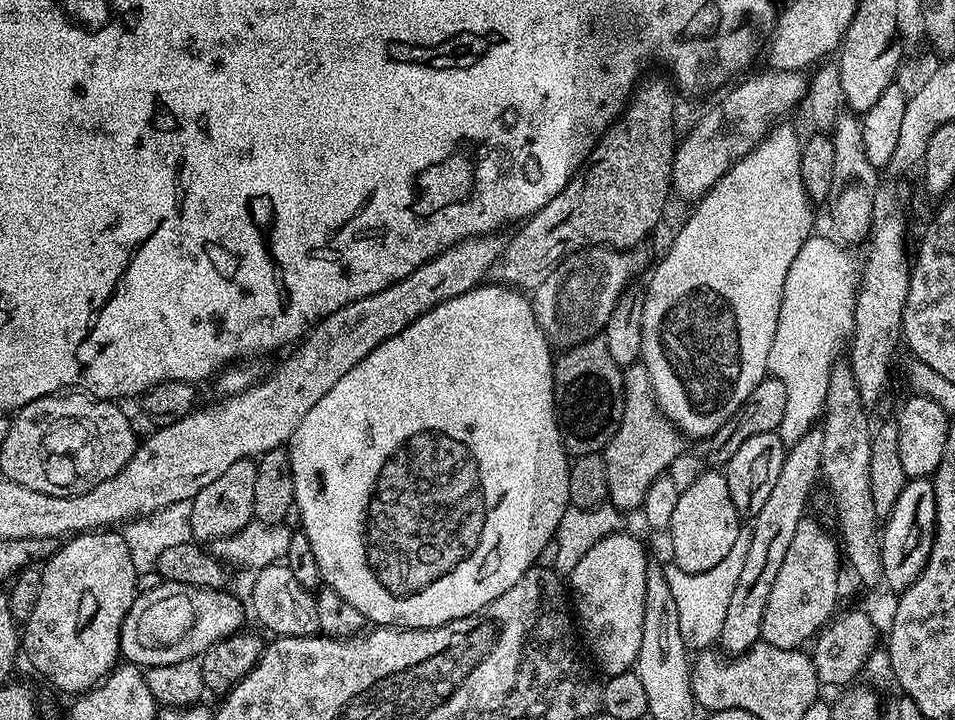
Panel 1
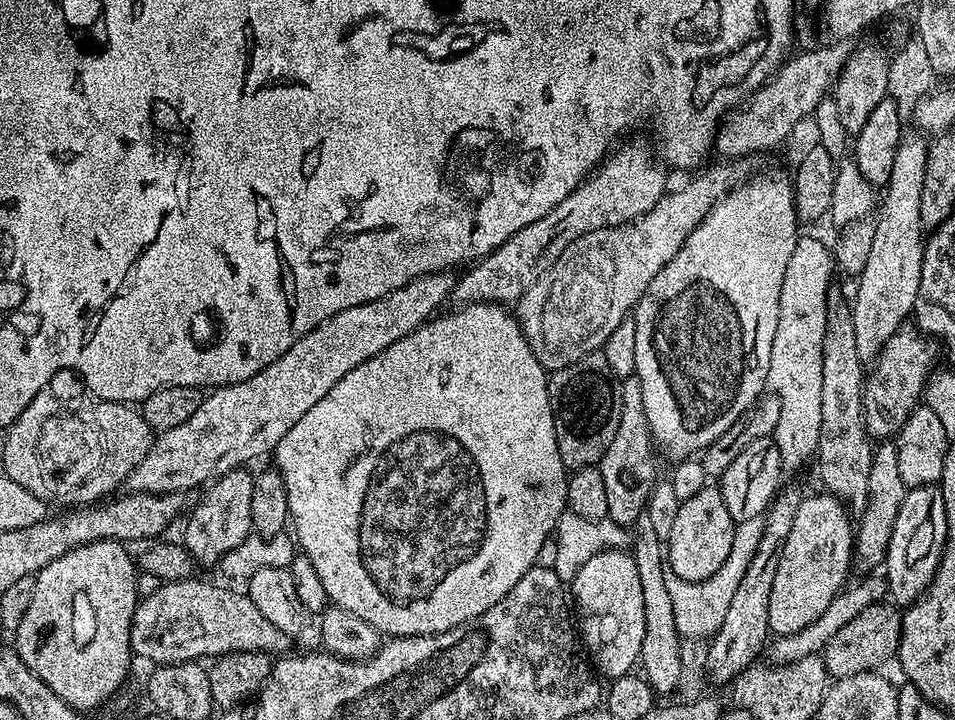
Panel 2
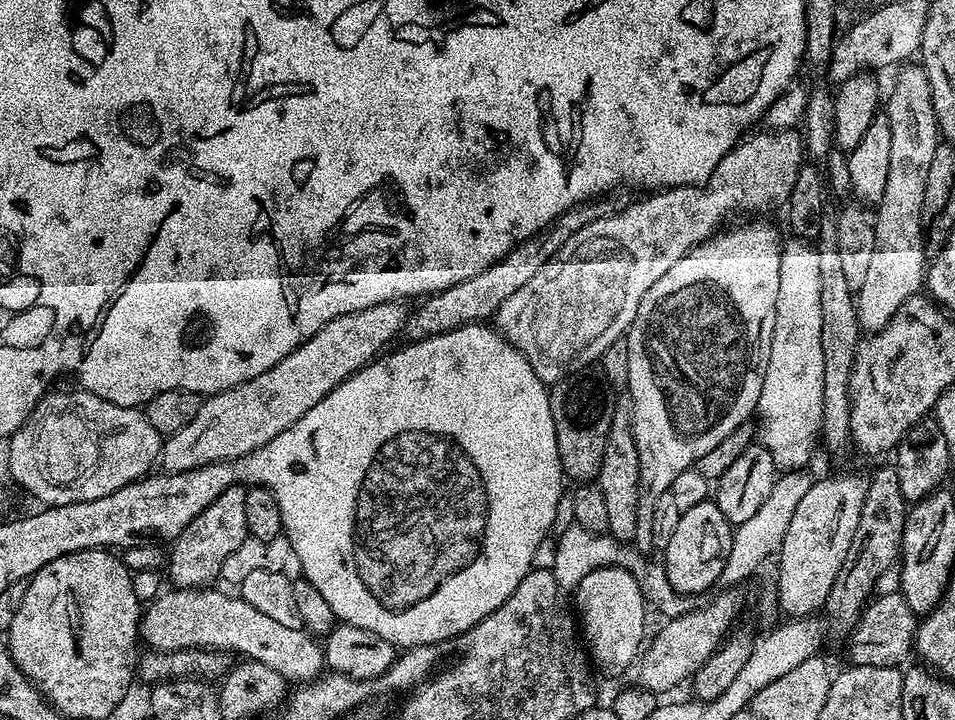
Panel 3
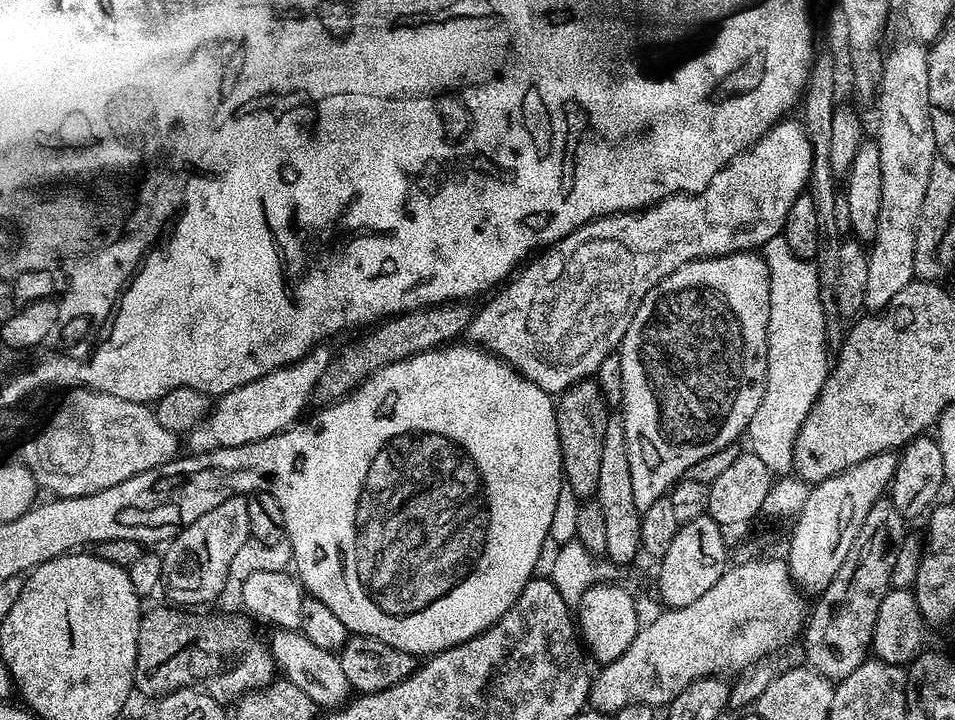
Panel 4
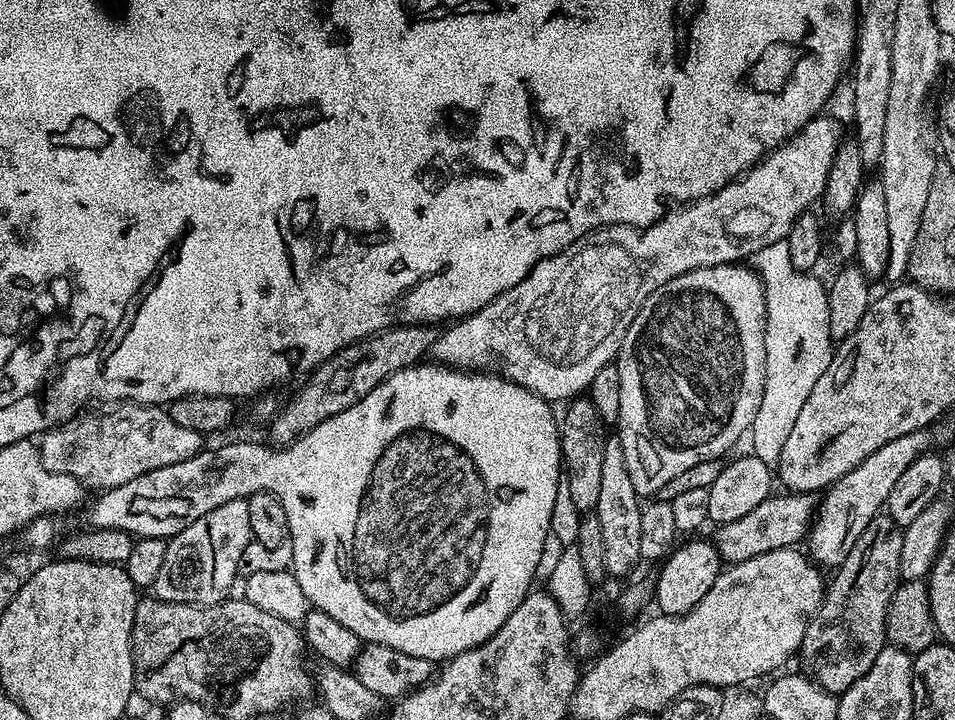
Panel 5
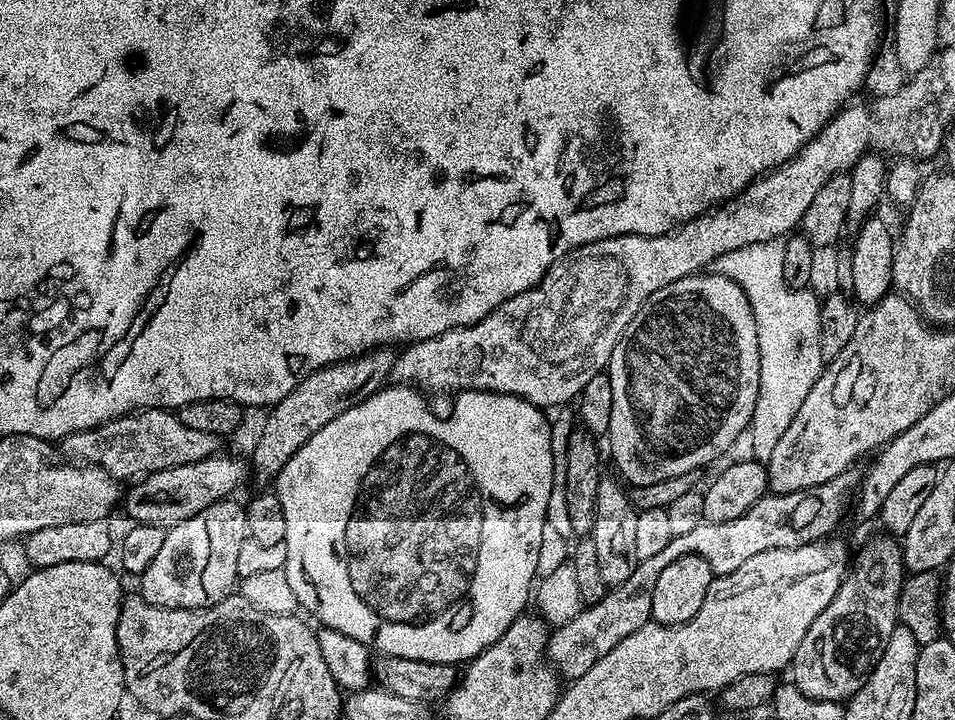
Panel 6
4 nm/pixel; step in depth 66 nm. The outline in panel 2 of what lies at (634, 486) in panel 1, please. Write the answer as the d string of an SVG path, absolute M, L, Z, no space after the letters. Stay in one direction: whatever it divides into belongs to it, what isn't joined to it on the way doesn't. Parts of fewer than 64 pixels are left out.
M634 378L621 383L622 418L618 418L618 431L606 454L602 454L598 465L602 474L602 482L606 486L607 518L618 522L621 526L631 529L636 521L645 515L648 507L648 496L652 487L658 482L656 476L656 456L658 449L652 439L646 414L642 406L642 386Z

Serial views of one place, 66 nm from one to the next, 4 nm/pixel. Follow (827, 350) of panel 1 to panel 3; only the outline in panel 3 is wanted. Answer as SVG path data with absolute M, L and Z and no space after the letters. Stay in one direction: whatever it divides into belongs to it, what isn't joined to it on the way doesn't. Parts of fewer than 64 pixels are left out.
M788 238L783 241L780 253L780 269L778 270L778 306L774 318L774 334L770 346L770 362L766 366L766 378L762 382L762 394L758 405L758 440L766 450L770 450L770 458L774 458L774 466L777 473L796 472L808 464L812 456L812 447L818 444L818 437L821 435L822 414L820 412L821 402L821 355L820 355L820 310L819 310L819 254L809 241L799 238Z

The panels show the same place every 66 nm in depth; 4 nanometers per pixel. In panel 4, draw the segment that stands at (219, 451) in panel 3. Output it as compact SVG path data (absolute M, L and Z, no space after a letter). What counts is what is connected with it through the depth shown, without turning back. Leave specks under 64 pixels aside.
M325 345L301 356L297 362L288 364L270 378L259 380L243 389L217 399L214 412L202 426L187 433L188 450L191 453L206 453L218 448L238 446L245 442L271 439L283 433L302 412L313 397L320 376L332 361L332 352Z

